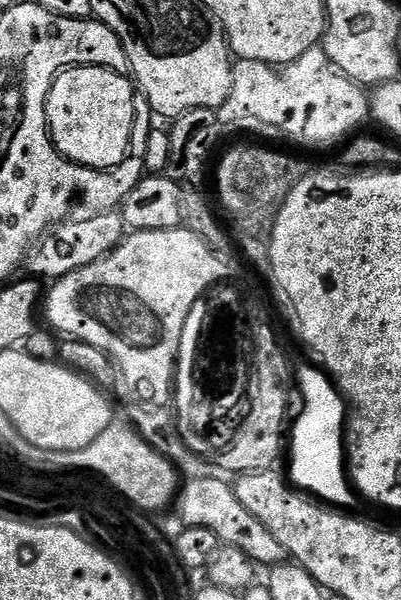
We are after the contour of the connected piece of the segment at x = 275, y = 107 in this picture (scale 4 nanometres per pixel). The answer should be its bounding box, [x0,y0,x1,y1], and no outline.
[217,45,371,147]

